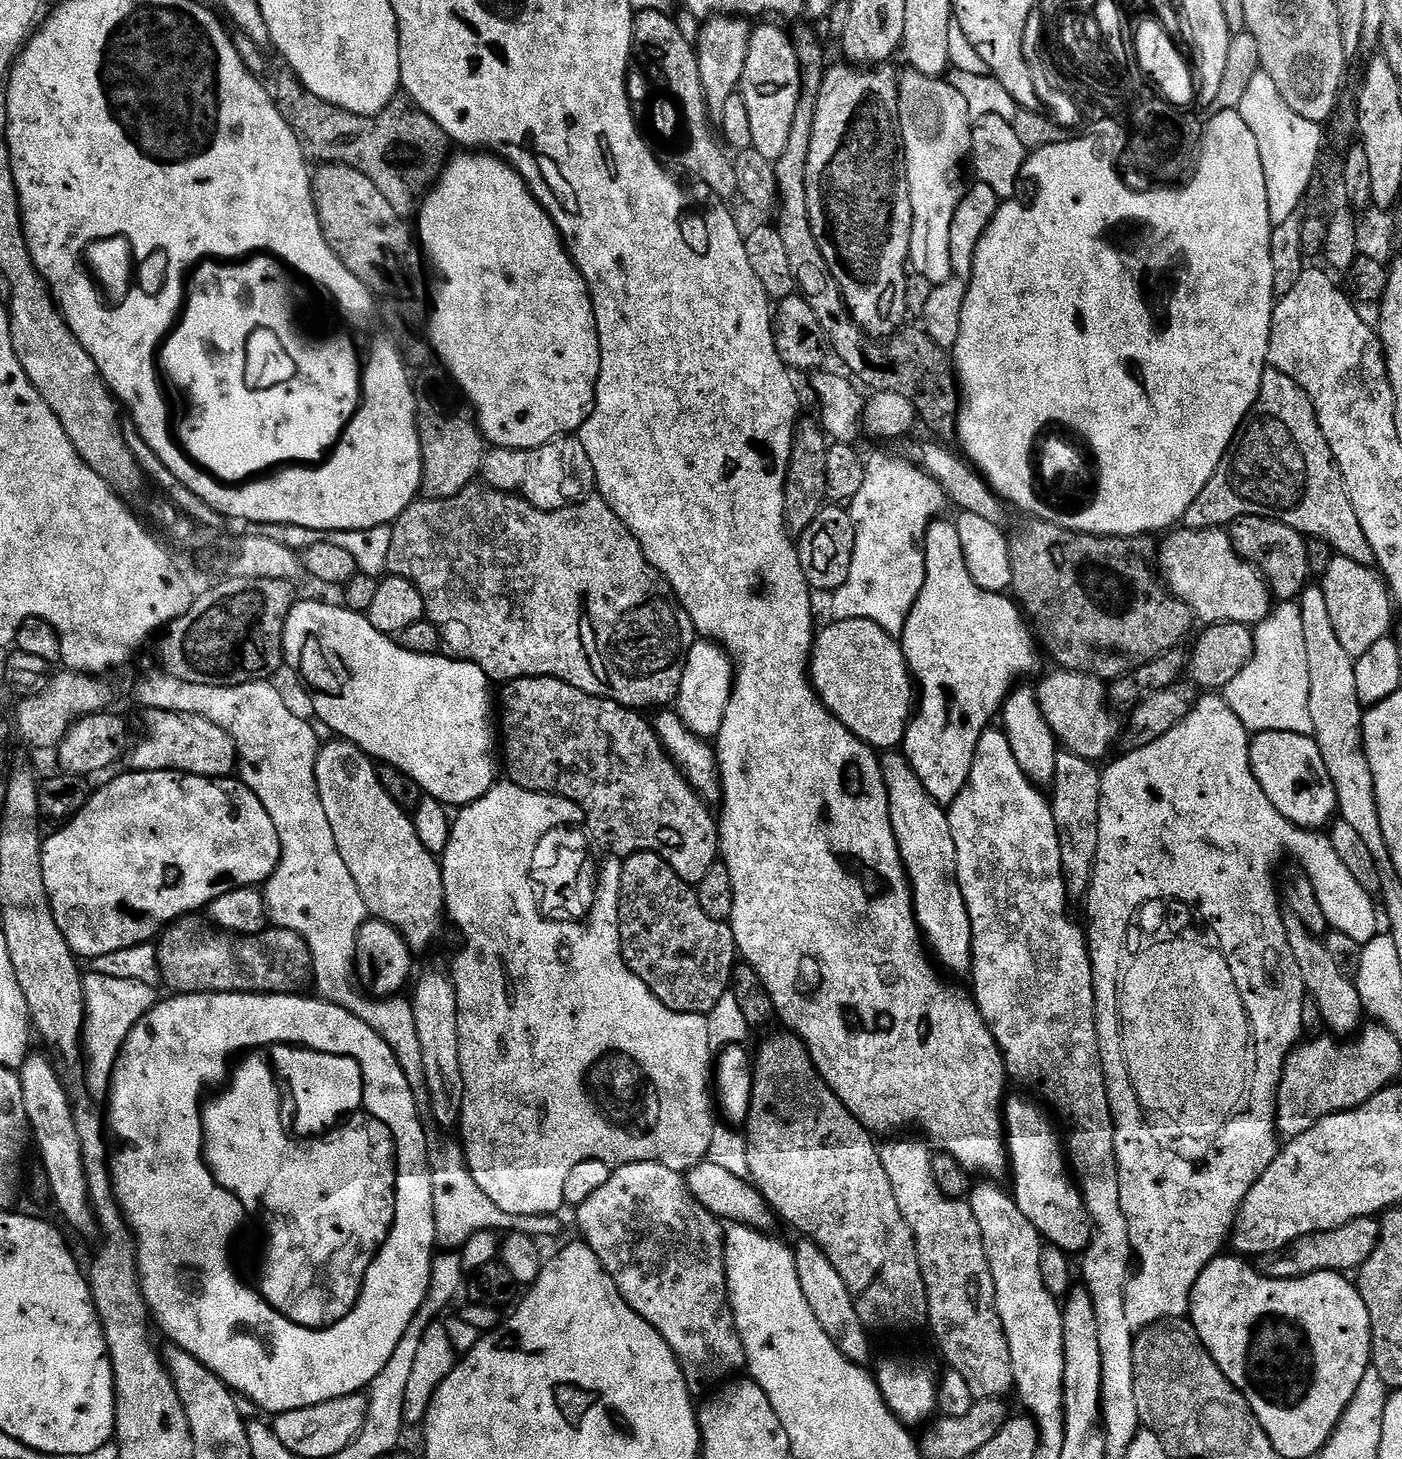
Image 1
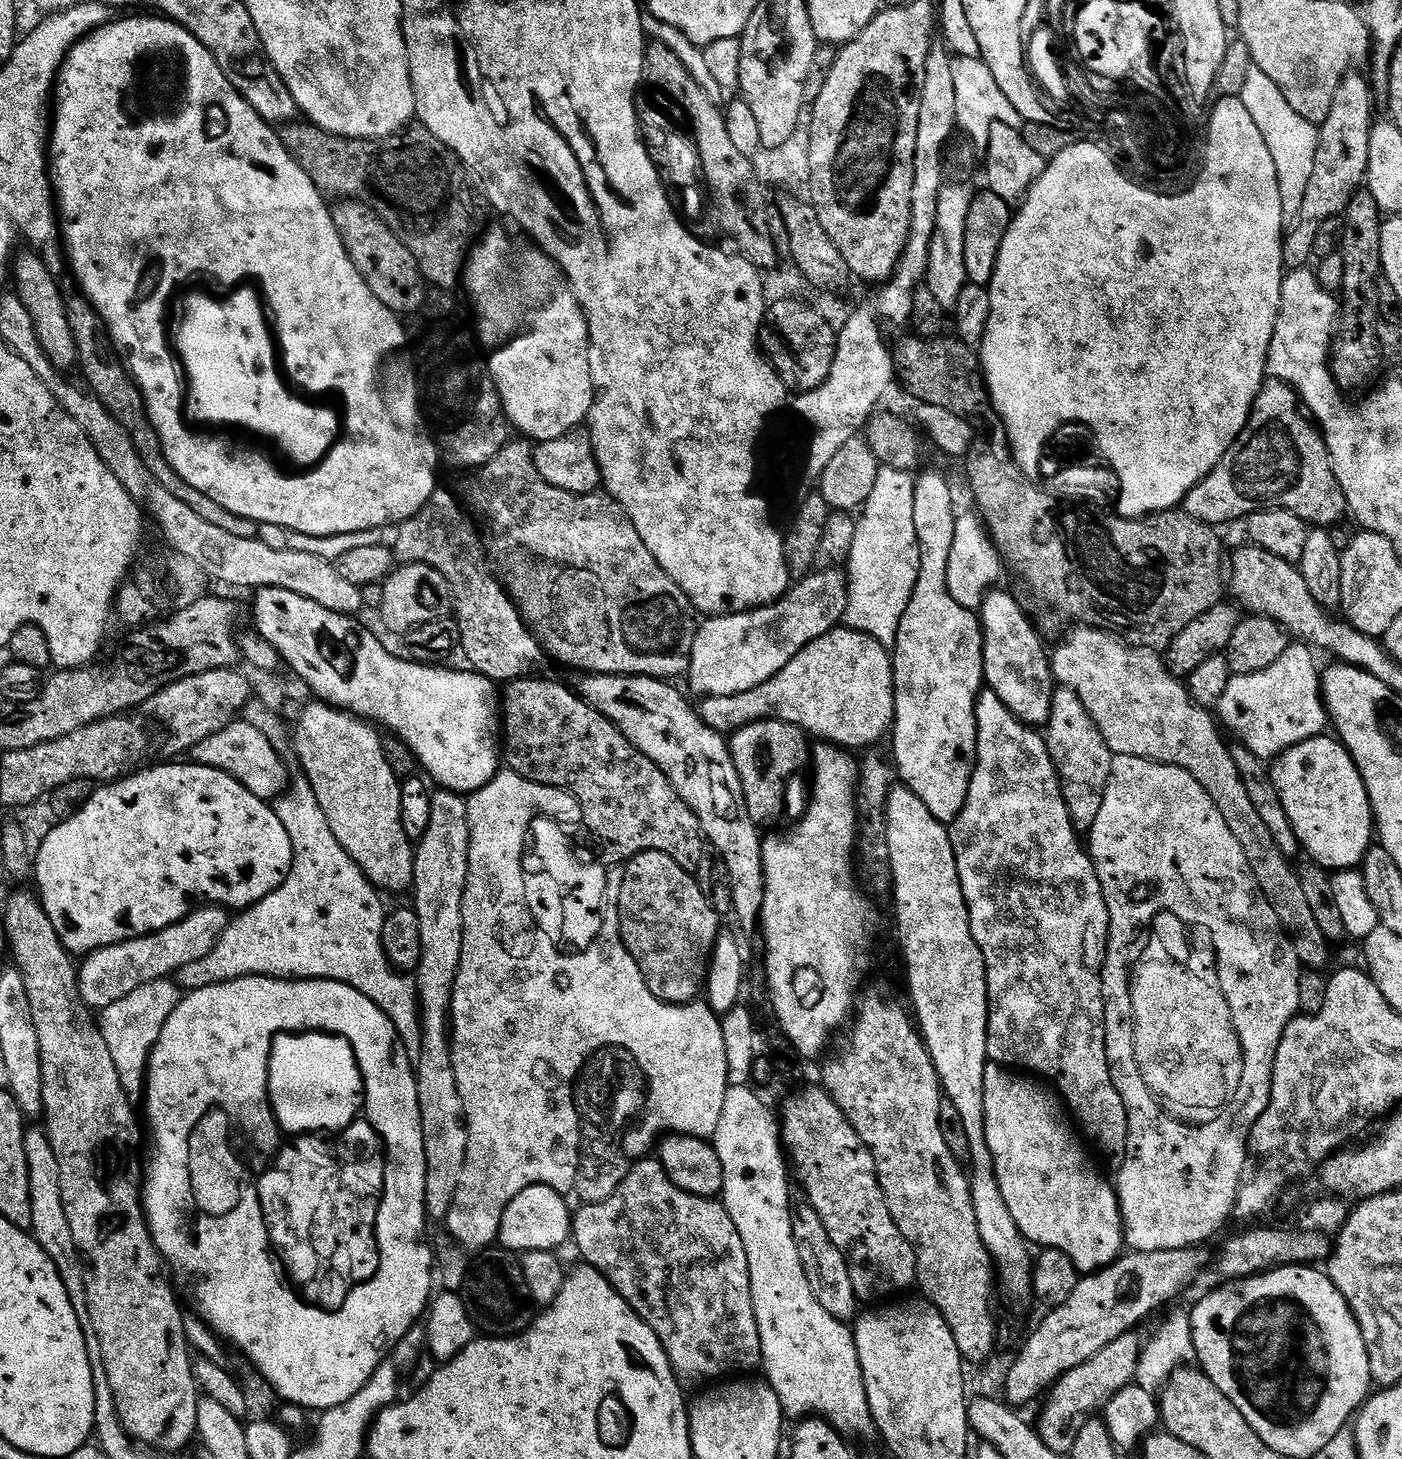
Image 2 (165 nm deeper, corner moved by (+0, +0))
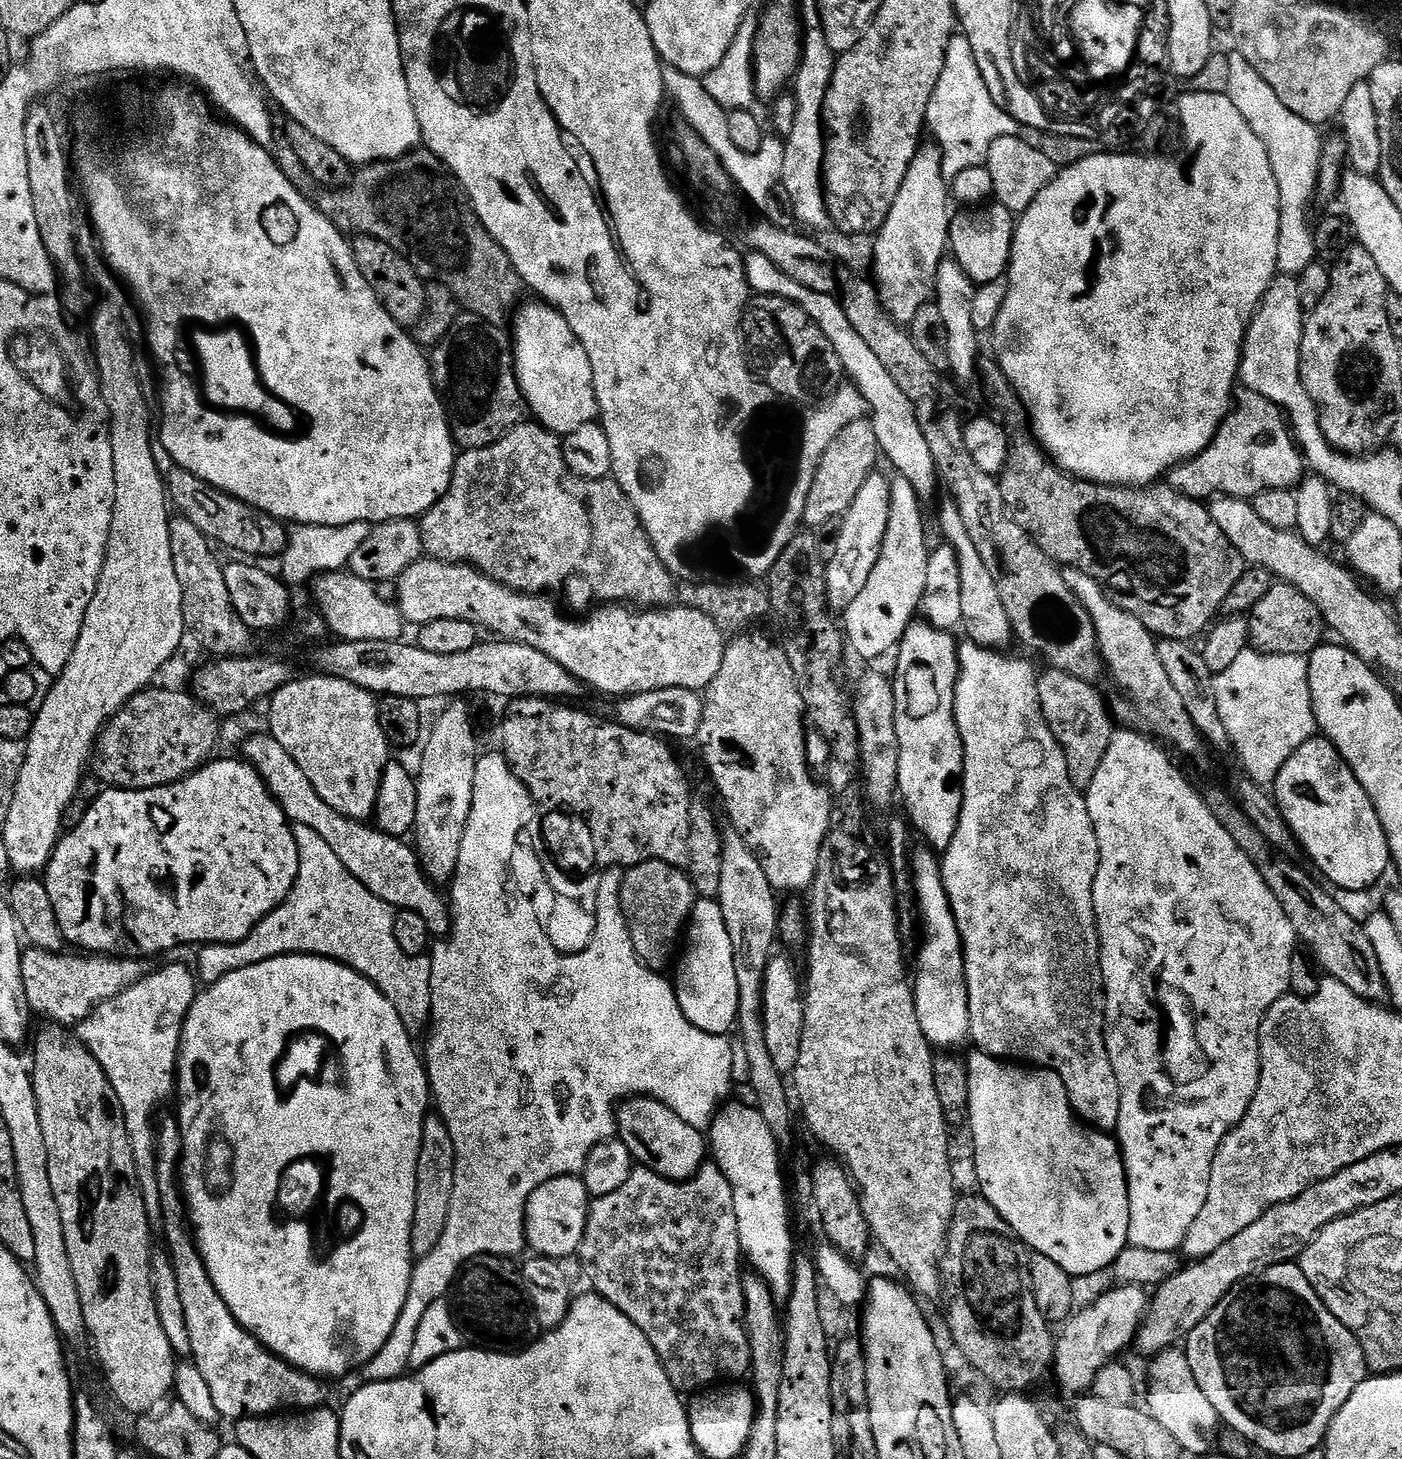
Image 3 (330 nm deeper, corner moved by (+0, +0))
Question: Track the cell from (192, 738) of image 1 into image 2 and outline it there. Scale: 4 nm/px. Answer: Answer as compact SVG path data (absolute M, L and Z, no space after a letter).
M243 718L233 720L231 724L218 730L218 734L210 734L210 738L198 742L198 746L192 748L190 756L195 763L230 774L230 778L242 782L242 786L246 786L250 794L269 802L275 801L277 796L283 796L290 783L290 771L284 765L284 756L276 751L261 730L248 724Z

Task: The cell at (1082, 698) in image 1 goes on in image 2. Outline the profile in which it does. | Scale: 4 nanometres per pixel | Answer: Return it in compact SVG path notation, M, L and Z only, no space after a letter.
M1091 626L1073 627L1064 638L1065 640L1050 652L1053 681L1059 687L1074 690L1074 694L1082 700L1082 706L1094 720L1094 726L1098 726L1113 756L1129 756L1178 766L1190 773L1198 782L1198 786L1202 786L1202 790L1210 794L1210 802L1218 806L1218 814L1222 814L1222 822L1226 822L1226 826L1230 826L1230 834L1238 838L1238 846L1242 846L1242 854L1246 854L1246 862L1250 866L1252 876L1256 879L1260 893L1264 895L1266 903L1272 907L1272 915L1276 917L1277 924L1287 934L1301 965L1305 969L1323 969L1323 964L1328 960L1330 943L1323 936L1321 927L1318 926L1317 919L1314 918L1313 911L1306 902L1305 892L1302 890L1293 861L1284 856L1282 850L1278 850L1278 845L1274 843L1274 834L1270 834L1269 828L1262 823L1258 810L1246 794L1246 782L1242 782L1242 774L1238 774L1238 766L1234 766L1232 749L1227 743L1224 745L1224 740L1220 737L1222 728L1217 717L1209 709L1202 708L1192 701L1185 681L1168 671L1168 665L1159 651L1143 646L1131 648L1124 641L1127 639L1123 635Z

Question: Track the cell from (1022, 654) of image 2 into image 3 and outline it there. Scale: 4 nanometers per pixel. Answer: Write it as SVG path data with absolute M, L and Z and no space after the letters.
M945 502L940 508L940 532L945 536L946 544L956 552L958 558L958 570L962 574L962 632L973 644L981 644L983 648L1007 649L1008 643L1013 643L1014 633L1010 624L1010 618L1006 614L1006 606L1002 606L1002 597L998 595L998 586L994 586L994 577L990 570L986 570L982 563L982 557L978 554L970 534L966 534L966 526L962 523L962 514L958 514L958 506L951 502Z

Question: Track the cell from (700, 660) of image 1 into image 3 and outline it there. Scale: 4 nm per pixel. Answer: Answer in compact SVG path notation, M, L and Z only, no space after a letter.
M873 474L866 478L862 490L858 490L858 498L850 506L850 510L842 517L842 534L838 534L838 551L834 558L827 561L826 594L828 606L833 613L842 614L854 603L854 598L862 594L866 581L880 557L882 542L886 538L886 526L890 522L890 490L889 477Z

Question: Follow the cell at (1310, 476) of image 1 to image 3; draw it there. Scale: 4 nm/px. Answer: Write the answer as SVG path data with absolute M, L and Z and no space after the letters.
M1244 390L1235 397L1224 425L1210 446L1206 446L1201 456L1173 468L1166 483L1169 488L1201 502L1223 495L1251 501L1268 488L1295 489L1305 475L1306 461L1280 407L1262 398L1262 394Z

